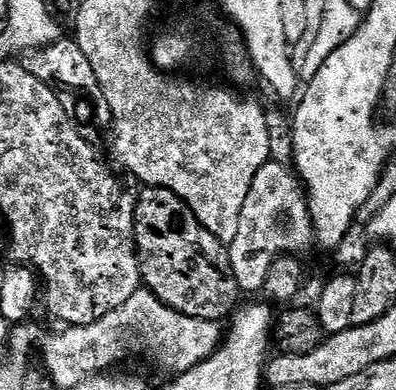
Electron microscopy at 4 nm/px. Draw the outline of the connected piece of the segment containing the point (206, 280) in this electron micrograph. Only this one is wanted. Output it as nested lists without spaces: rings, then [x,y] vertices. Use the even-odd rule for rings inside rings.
[[[148,186],[140,190],[141,197],[136,197],[135,200],[135,231],[144,287],[155,293],[163,303],[171,306],[179,314],[218,322],[224,321],[224,316],[232,317],[238,307],[237,299],[242,299],[243,293],[236,281],[235,270],[232,269],[232,259],[226,241],[221,241],[214,229],[201,224],[197,215],[191,210],[191,206],[183,198],[179,198],[179,194],[166,188]]]

